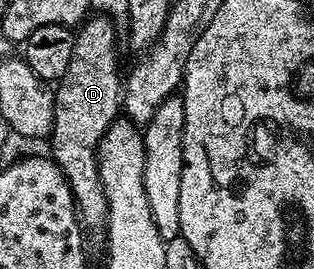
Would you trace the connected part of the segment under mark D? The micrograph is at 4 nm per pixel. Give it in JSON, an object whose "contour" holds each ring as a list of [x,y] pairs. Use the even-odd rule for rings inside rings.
{"contour":[[[90,16],[77,27],[72,44],[72,60],[68,60],[68,68],[64,76],[58,79],[54,96],[54,127],[48,135],[49,153],[66,178],[74,197],[74,208],[78,212],[78,220],[88,235],[88,242],[94,246],[103,245],[107,233],[108,204],[105,200],[104,188],[101,186],[98,171],[98,145],[108,132],[109,126],[120,114],[120,95],[124,90],[124,82],[118,78],[118,34],[114,31],[115,23],[106,16]]]}

